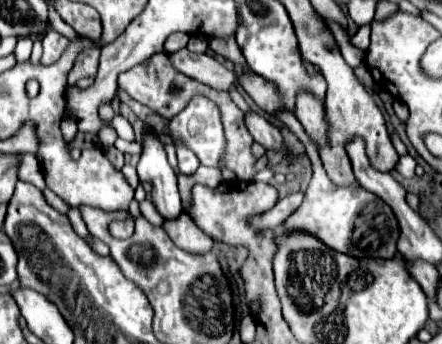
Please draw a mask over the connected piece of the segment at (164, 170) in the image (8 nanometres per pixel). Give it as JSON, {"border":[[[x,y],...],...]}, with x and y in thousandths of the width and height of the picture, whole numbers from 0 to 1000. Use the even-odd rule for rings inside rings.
{"border":[[[344,369],[326,375],[312,515],[317,515],[317,526],[335,526],[348,544],[344,590],[353,596],[353,608],[362,613],[362,625],[371,637],[394,637],[412,619],[398,503],[385,485],[371,422],[362,416],[362,404],[353,398]]]}

